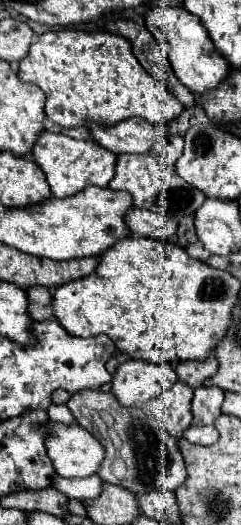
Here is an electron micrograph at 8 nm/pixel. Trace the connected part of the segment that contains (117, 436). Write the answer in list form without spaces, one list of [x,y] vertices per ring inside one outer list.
[[[84,389],[70,397],[66,403],[74,413],[78,425],[92,433],[106,449],[106,457],[98,469],[98,475],[112,485],[120,485],[132,493],[150,491],[176,491],[186,481],[186,465],[178,449],[178,441],[158,427],[150,427],[152,417],[148,417],[140,407],[128,411],[118,399],[100,389]]]

